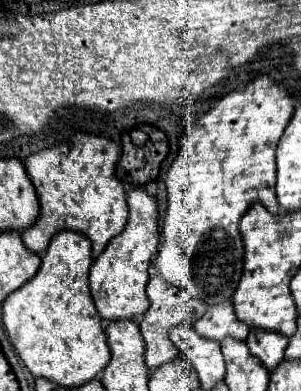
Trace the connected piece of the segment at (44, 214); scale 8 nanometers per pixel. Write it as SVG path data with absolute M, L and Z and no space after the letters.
M75 132L69 142L39 150L25 160L27 174L33 180L41 206L35 224L21 234L31 252L43 254L51 238L67 228L85 234L93 242L93 258L97 258L107 242L123 232L127 224L127 200L123 184L115 176L119 154L121 148L117 142L95 134Z

